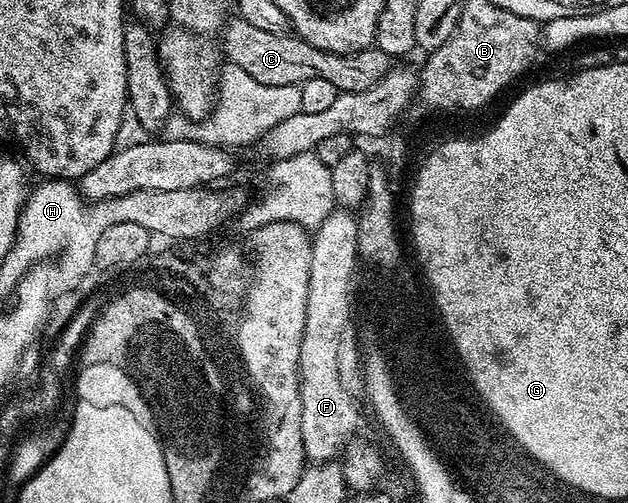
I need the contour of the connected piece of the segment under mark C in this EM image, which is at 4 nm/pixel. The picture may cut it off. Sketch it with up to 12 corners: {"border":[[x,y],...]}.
{"border":[[232,17],[221,52],[257,84],[326,80],[365,92],[393,69],[378,48],[313,48]]}

